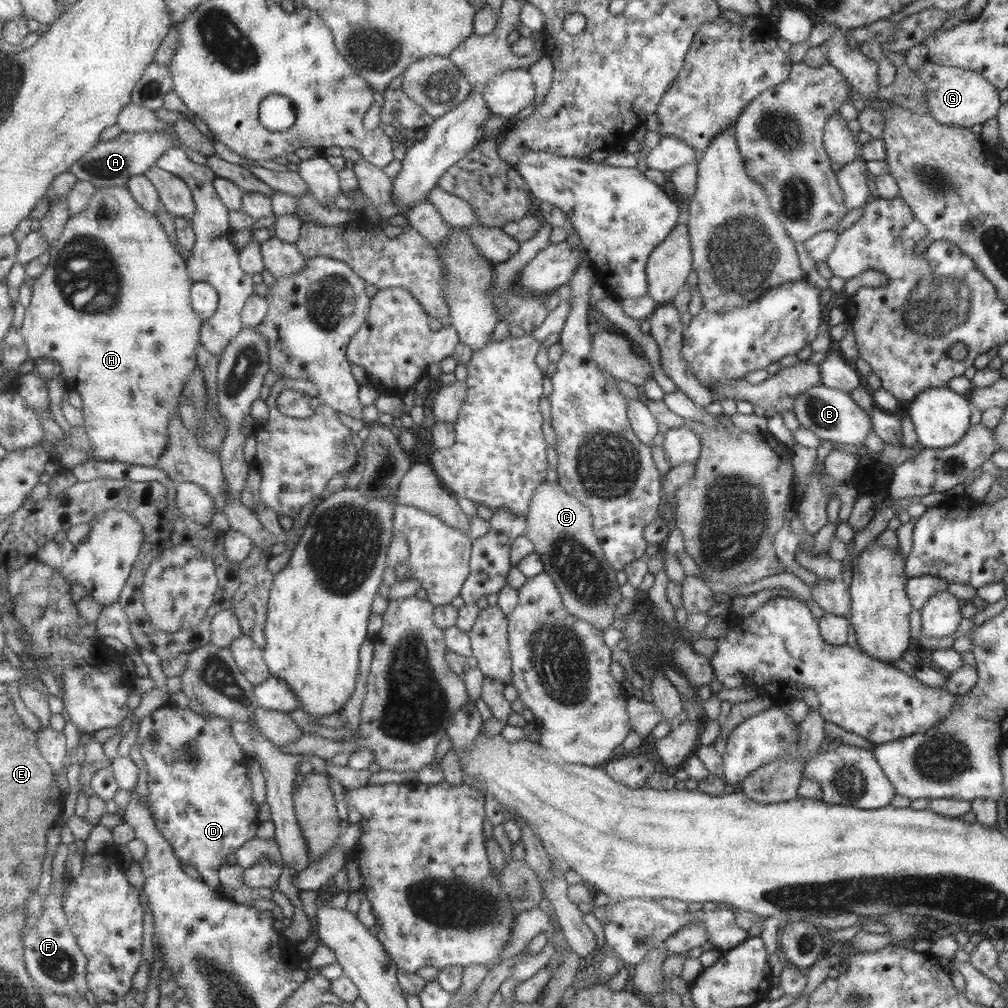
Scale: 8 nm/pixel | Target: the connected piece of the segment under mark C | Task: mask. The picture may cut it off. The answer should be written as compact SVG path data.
M545 480L541 487L537 488L537 495L533 504L529 507L527 536L535 543L537 554L545 564L545 572L548 572L553 580L560 586L561 596L564 598L565 607L573 616L589 621L589 624L597 628L607 628L613 622L615 605L621 601L619 584L615 580L616 569L608 564L600 546L600 540L595 534L592 524L591 510L583 504L576 496L571 496L559 484L551 484Z

